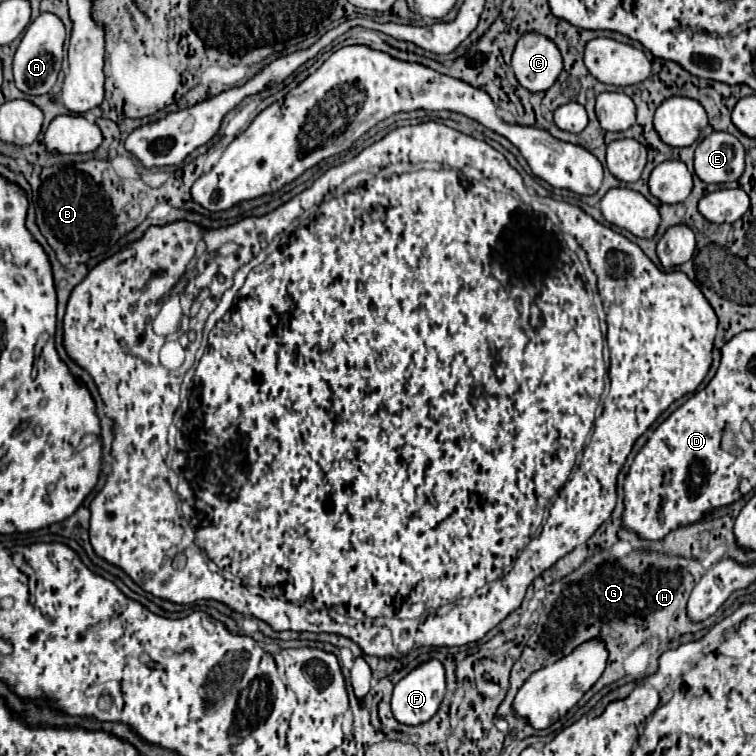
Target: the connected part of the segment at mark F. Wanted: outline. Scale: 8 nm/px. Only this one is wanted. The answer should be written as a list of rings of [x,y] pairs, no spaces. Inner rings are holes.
[[[430,660],[412,670],[394,686],[392,714],[400,724],[418,726],[428,722],[444,698],[444,666]]]

